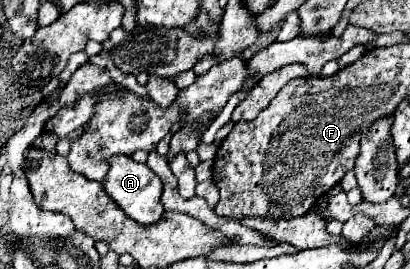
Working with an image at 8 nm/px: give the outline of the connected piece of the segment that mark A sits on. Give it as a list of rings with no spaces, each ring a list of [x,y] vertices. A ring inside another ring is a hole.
[[[111,156],[109,160],[109,174],[105,176],[103,182],[105,192],[111,196],[111,200],[115,204],[119,204],[119,208],[133,218],[139,224],[153,224],[163,216],[163,206],[161,206],[161,180],[159,176],[155,176],[155,172],[151,172],[151,168],[147,168],[147,164],[135,162],[131,156]]]

